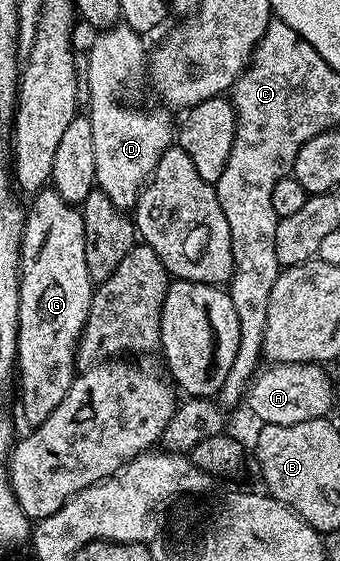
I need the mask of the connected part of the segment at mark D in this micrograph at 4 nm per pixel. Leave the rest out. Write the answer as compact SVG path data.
M119 25L99 31L93 37L94 44L90 47L86 63L84 59L84 87L90 90L88 116L95 145L95 184L97 190L108 193L108 201L112 201L112 205L129 212L137 205L140 193L150 180L150 174L156 169L160 157L175 142L176 123L170 120L171 112L165 106L157 105L151 111L141 111L138 107L122 103L122 86L136 82L141 75L143 78L148 67L148 47L142 44L143 36L131 27Z

